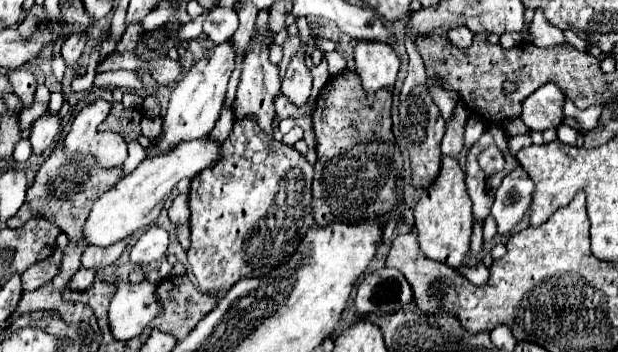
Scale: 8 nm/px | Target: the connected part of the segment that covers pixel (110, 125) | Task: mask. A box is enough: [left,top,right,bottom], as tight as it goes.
[99,101,145,143]

